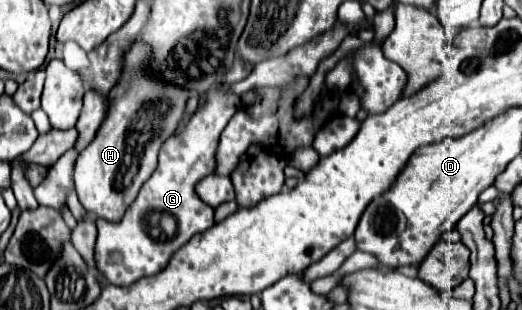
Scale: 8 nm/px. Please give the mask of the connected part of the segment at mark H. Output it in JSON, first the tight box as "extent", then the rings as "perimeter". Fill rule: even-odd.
{"extent":[74,43,188,223],"perimeter":[[[136,43],[136,47],[126,53],[122,81],[110,91],[110,113],[74,167],[76,195],[84,209],[114,223],[124,217],[144,181],[154,173],[160,145],[178,129],[188,99],[186,91],[148,79],[142,71],[142,63],[148,55],[150,49],[144,43]]]}

